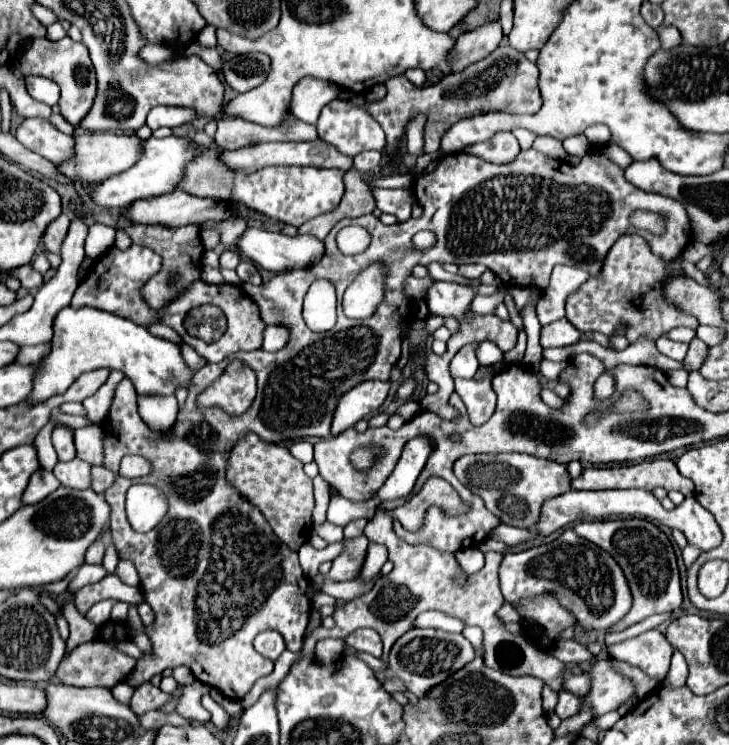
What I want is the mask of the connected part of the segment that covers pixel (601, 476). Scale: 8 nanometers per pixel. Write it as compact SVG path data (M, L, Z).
M643 460L635 466L617 466L617 468L585 468L579 478L571 480L573 490L607 490L630 489L653 490L653 488L665 488L665 490L679 490L683 496L693 496L693 482L679 474L677 466L671 460Z

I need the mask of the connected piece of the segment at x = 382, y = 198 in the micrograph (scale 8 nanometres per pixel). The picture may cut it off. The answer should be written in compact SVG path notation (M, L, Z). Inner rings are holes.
M375 188L373 198L381 212L397 216L399 222L405 222L405 218L411 218L411 206L415 202L415 196L409 188L403 188L403 190Z

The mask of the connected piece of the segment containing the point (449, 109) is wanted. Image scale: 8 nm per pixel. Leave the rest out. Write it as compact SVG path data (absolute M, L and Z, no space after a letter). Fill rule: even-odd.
M509 44L499 46L487 58L469 64L469 68L461 72L443 76L433 86L417 88L403 74L389 78L385 86L387 86L387 96L379 102L369 104L369 112L385 130L391 154L399 148L401 138L405 134L405 126L409 118L413 118L417 112L427 114L423 152L429 154L439 150L443 132L447 132L447 128L461 118L467 118L479 112L489 112L489 110L505 110L513 114L535 114L541 108L539 70L533 62L529 62L519 50L511 48Z

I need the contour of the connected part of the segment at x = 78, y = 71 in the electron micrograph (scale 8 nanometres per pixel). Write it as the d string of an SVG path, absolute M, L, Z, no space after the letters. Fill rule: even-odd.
M65 36L59 42L51 42L47 38L33 38L25 44L25 50L15 62L15 66L23 76L37 74L57 82L61 88L61 98L59 98L61 114L69 124L73 124L73 128L81 126L81 120L89 114L89 108L93 106L95 94L97 94L97 78L95 78L93 62L89 58L85 44L75 42L69 36Z

